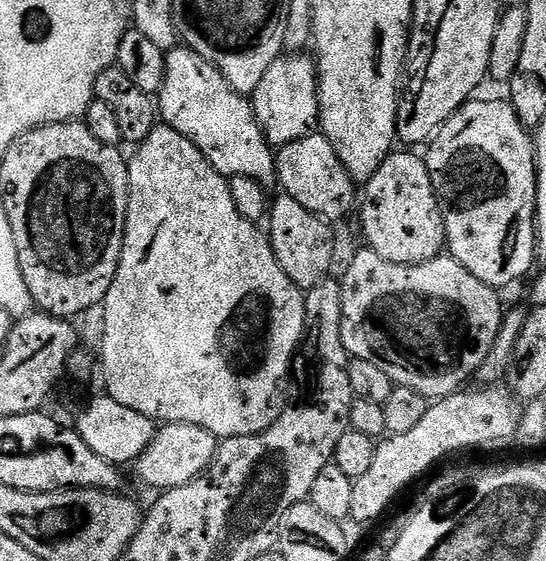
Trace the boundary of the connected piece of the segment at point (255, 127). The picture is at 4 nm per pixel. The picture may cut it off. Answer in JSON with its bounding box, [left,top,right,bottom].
[158,47,276,186]

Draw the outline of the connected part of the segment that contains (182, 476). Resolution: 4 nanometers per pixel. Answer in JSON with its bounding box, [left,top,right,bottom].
[134,422,218,490]

